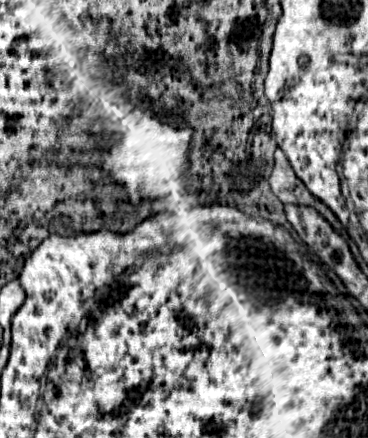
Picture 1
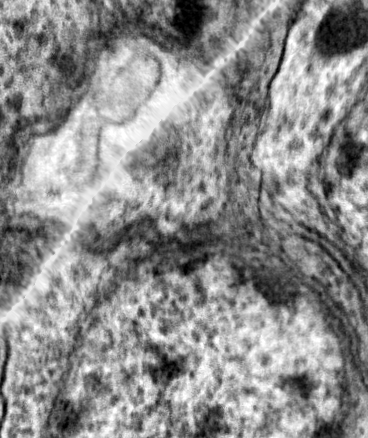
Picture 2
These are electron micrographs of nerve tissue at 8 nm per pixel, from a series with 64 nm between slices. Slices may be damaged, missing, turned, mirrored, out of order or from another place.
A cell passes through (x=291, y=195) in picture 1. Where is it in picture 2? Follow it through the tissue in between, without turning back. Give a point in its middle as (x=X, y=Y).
(x=282, y=221)

